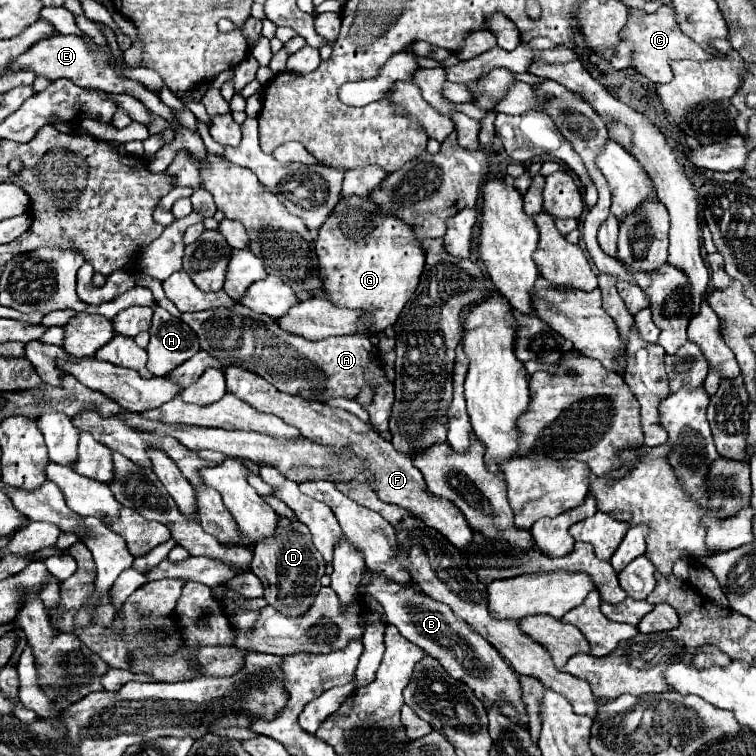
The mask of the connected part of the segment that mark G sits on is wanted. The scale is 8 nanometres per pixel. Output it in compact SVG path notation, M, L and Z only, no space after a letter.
M341 198L319 228L315 250L329 300L337 306L369 310L377 332L395 324L425 266L425 252L413 228L393 214L383 214L373 198Z

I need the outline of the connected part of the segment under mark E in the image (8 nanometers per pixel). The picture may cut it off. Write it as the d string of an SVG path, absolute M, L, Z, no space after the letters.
M57 34L51 38L45 38L37 44L33 44L25 54L21 54L21 58L17 58L17 62L13 62L13 66L9 68L17 68L17 66L25 66L29 70L33 70L37 76L47 76L49 80L57 80L57 78L69 78L73 82L77 82L77 86L93 86L111 94L133 94L135 98L143 100L145 106L149 106L149 110L153 110L153 114L161 116L167 122L179 124L179 120L175 118L175 114L171 112L169 106L165 106L161 102L161 98L153 92L149 92L143 84L129 78L123 78L115 72L115 68L109 64L107 54L103 52L103 48L99 44L95 44L95 40L91 36L77 36L77 34Z

